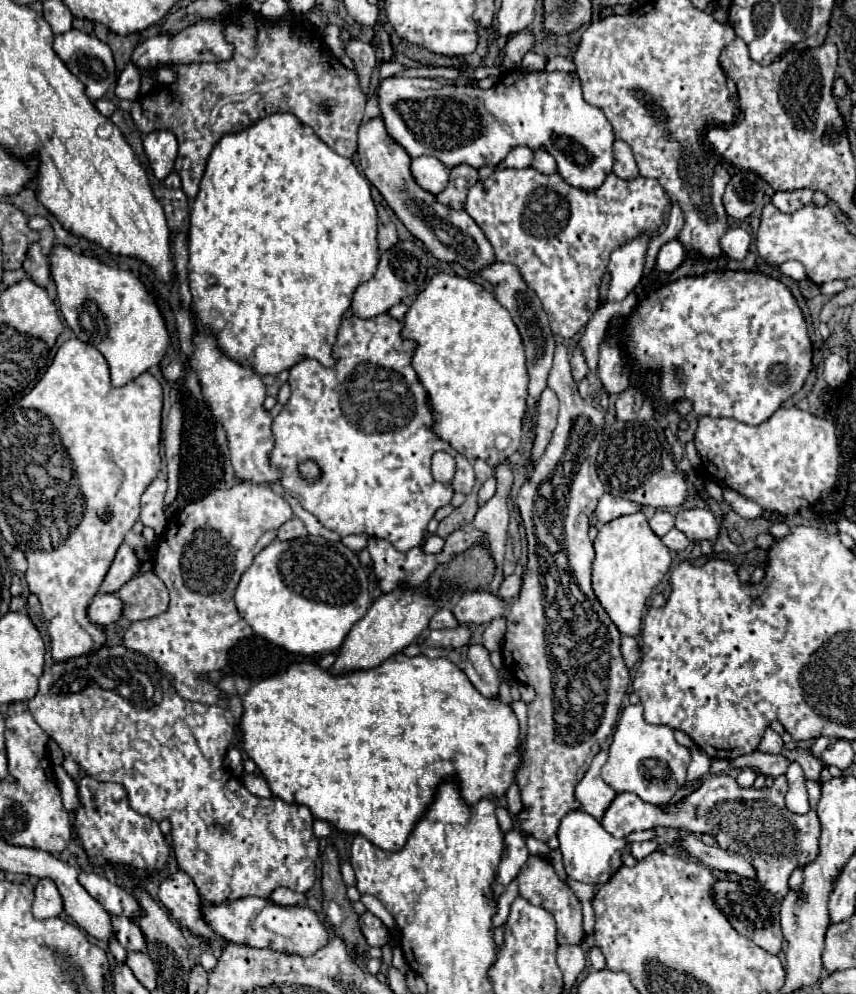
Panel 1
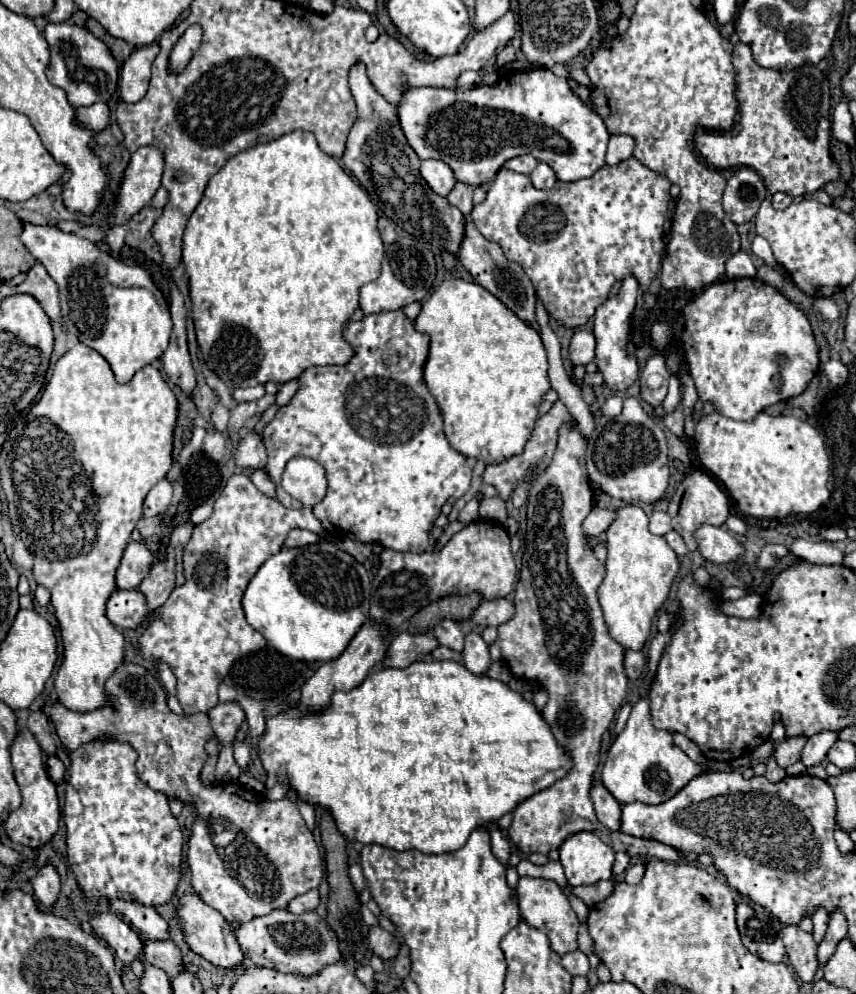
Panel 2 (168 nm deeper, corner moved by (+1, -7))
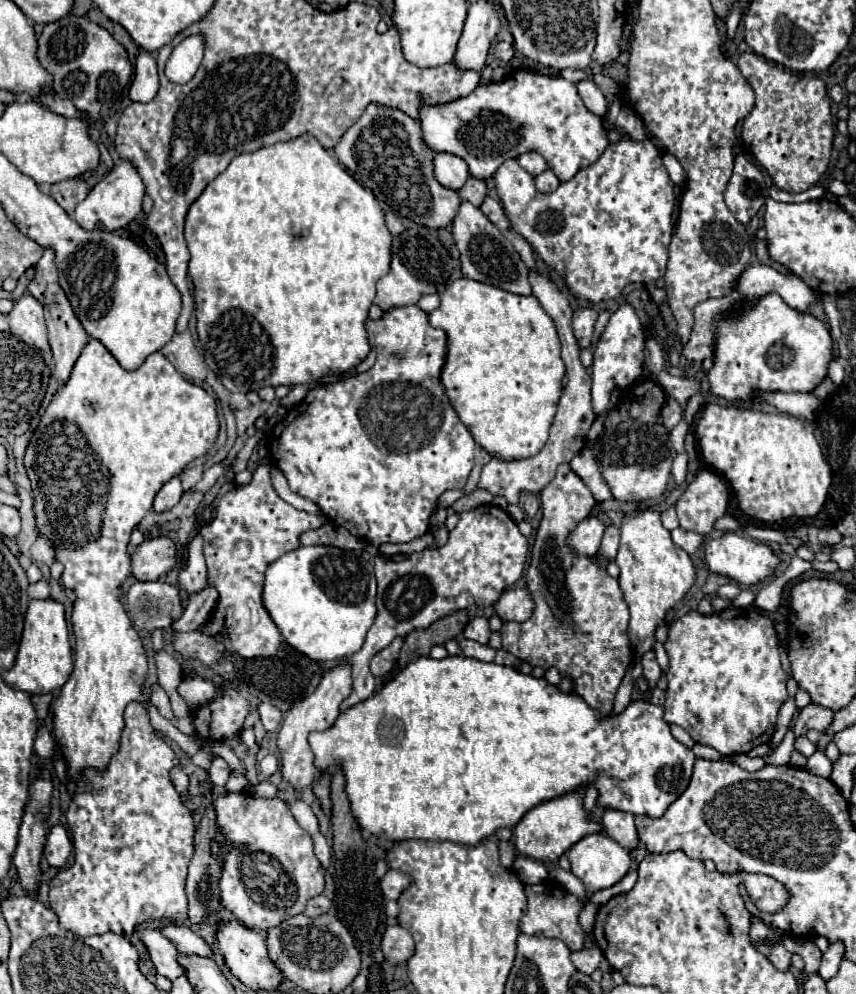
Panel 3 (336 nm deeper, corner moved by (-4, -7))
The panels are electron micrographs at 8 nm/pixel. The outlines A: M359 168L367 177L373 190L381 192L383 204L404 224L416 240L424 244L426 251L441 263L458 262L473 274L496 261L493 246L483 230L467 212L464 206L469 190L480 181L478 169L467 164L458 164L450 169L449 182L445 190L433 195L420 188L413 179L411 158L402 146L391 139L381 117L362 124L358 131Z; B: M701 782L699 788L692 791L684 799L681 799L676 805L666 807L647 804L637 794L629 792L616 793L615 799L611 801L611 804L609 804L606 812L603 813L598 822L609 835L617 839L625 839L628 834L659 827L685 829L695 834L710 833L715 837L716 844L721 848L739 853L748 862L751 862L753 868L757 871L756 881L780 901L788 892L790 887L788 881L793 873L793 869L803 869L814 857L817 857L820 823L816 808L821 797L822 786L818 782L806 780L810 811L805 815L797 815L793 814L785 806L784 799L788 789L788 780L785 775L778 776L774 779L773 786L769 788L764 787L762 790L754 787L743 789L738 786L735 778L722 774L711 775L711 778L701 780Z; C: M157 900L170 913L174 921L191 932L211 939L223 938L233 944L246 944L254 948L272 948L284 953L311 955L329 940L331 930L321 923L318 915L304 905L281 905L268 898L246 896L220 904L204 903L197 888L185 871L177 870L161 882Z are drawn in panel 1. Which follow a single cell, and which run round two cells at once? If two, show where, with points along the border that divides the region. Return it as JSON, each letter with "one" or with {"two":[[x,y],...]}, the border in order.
{"A":{"two":[[435,195],[434,198],[438,202],[454,209],[463,209]]},"B":"one","C":{"two":[[203,902],[200,906],[200,916],[219,937]]}}

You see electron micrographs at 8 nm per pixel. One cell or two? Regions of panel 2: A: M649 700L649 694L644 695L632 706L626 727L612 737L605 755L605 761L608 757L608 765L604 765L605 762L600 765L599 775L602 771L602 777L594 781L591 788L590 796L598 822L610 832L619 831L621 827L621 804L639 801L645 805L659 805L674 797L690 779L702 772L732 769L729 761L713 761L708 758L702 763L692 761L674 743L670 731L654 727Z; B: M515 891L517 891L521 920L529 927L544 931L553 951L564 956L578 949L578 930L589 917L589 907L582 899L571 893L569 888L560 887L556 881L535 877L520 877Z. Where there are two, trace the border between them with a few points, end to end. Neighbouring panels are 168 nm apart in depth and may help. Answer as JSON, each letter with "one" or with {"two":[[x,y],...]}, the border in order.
{"A":{"two":[[598,780],[609,792],[620,804]]},"B":{"two":[[563,889],[571,907],[580,924]]}}

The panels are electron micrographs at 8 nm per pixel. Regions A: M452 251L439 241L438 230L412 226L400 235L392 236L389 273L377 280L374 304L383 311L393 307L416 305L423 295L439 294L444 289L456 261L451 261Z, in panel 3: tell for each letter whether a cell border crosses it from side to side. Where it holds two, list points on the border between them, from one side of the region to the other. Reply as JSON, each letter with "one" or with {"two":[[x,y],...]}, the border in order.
{"A":"one"}

